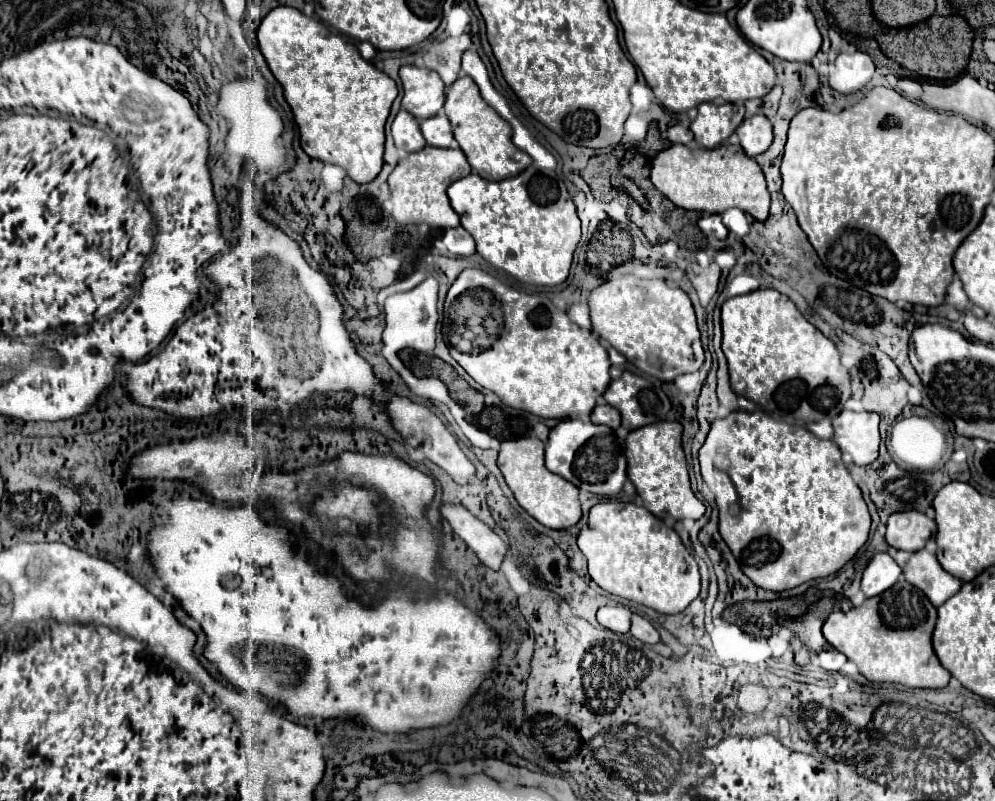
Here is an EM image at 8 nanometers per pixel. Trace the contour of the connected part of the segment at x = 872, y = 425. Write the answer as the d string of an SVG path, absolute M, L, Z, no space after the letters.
M843 409L833 419L833 429L833 441L853 457L855 465L869 465L879 457L879 415Z

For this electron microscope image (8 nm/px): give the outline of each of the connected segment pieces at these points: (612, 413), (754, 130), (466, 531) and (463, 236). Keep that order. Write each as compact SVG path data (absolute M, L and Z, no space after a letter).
M597 405L591 413L591 421L597 425L607 425L611 429L617 429L621 425L621 415L611 405Z
M765 115L747 117L741 127L737 129L739 143L749 157L755 157L769 149L773 143L773 125Z
M443 503L439 511L443 519L449 521L453 531L477 553L481 563L485 563L491 569L501 567L503 557L507 553L507 545L493 529L489 529L481 519L469 513L463 505Z
M463 227L447 229L443 233L443 243L453 255L459 255L459 257L469 257L475 253L475 241Z

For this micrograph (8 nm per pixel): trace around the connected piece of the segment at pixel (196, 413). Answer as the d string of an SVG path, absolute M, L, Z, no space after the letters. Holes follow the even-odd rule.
M245 189L237 243L203 268L201 282L207 289L209 302L215 303L185 319L163 351L147 361L123 365L125 393L141 407L161 409L169 415L185 419L215 415L225 407L243 407L247 411L271 409L291 415L311 391L347 391L353 395L363 395L373 399L373 403L387 413L393 429L397 429L411 447L421 449L429 461L443 467L459 485L467 483L469 475L475 473L475 467L463 455L455 437L425 405L391 393L387 385L373 373L371 363L359 355L345 329L343 305L339 303L331 277L309 267L299 243L285 235L277 225L265 221L255 209L251 195L251 189ZM209 281L217 285L216 295L211 295ZM219 303L227 303L227 311L219 311Z

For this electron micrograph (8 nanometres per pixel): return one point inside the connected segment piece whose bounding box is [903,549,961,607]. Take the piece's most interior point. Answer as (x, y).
(923, 570)

